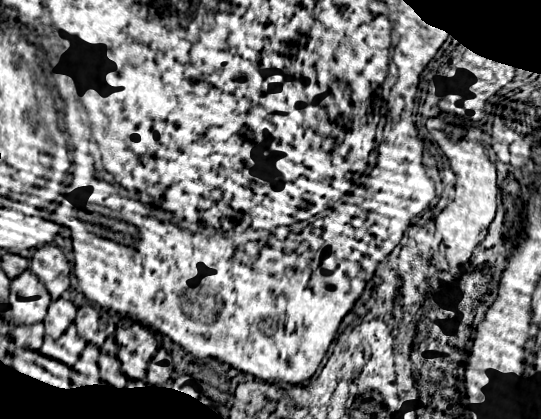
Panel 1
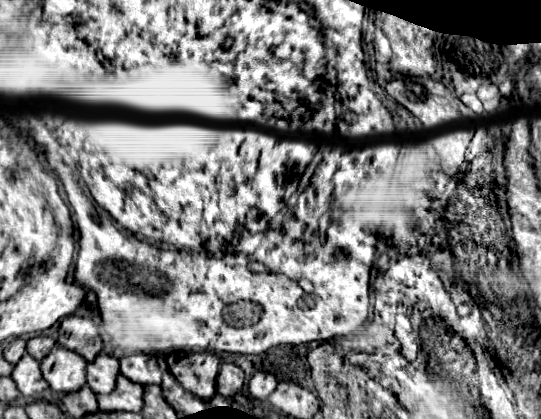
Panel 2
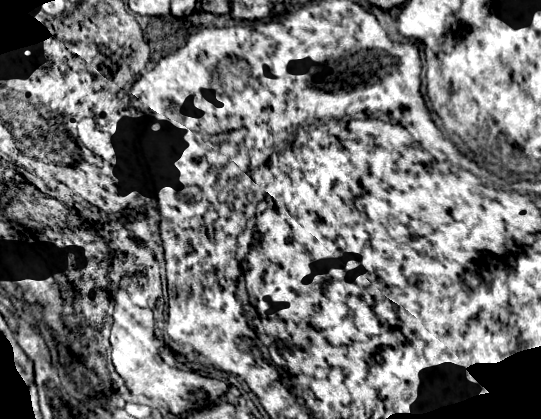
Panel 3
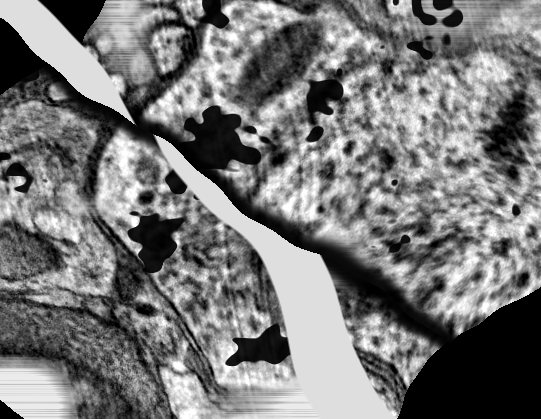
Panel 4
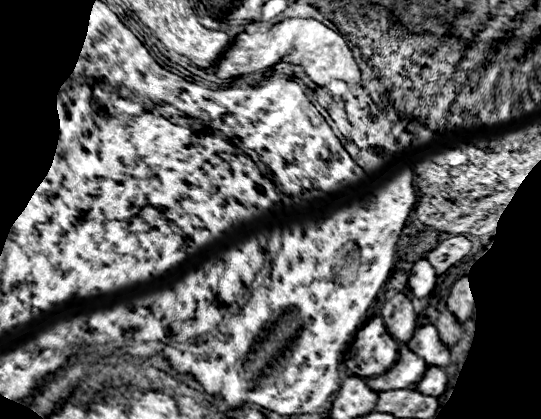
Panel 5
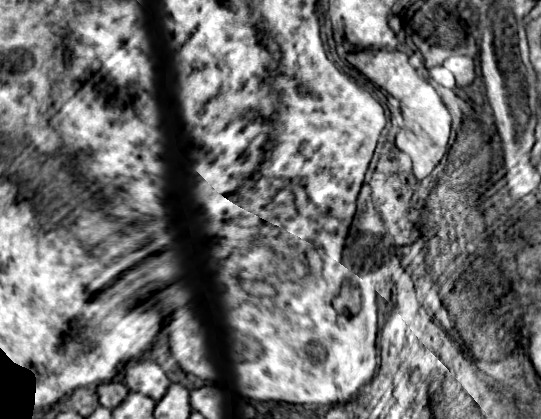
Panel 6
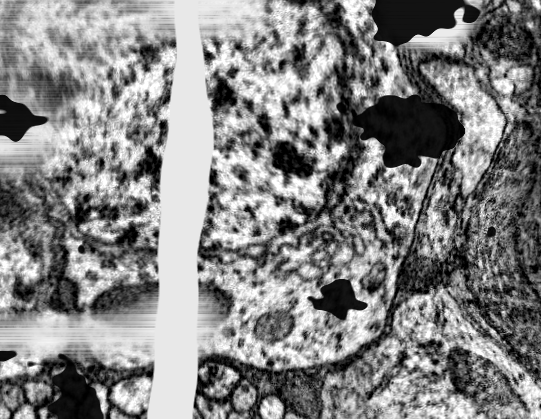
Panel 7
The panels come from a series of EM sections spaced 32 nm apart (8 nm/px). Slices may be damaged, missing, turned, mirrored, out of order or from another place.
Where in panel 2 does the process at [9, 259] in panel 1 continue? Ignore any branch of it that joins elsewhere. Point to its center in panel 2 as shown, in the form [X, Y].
[39, 347]

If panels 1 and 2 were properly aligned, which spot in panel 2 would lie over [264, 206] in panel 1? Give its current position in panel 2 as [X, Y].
[254, 205]

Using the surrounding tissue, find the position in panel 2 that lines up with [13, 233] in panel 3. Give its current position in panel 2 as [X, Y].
[532, 269]

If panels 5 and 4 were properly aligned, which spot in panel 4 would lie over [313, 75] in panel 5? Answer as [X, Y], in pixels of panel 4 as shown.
[200, 384]

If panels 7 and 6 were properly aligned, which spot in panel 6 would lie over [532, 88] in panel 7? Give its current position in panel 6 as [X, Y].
[474, 82]

